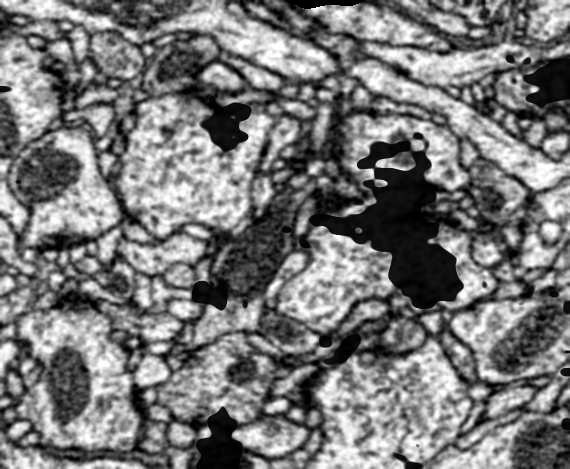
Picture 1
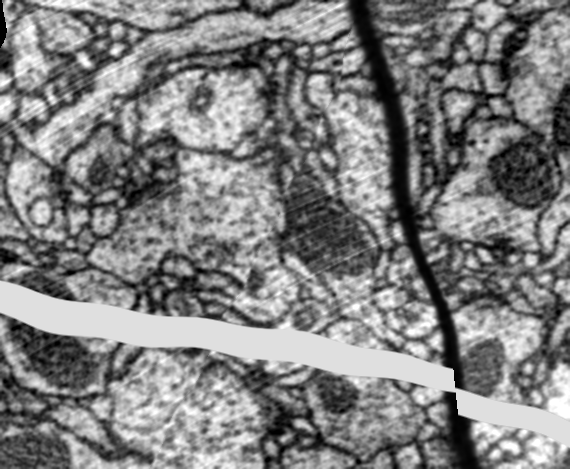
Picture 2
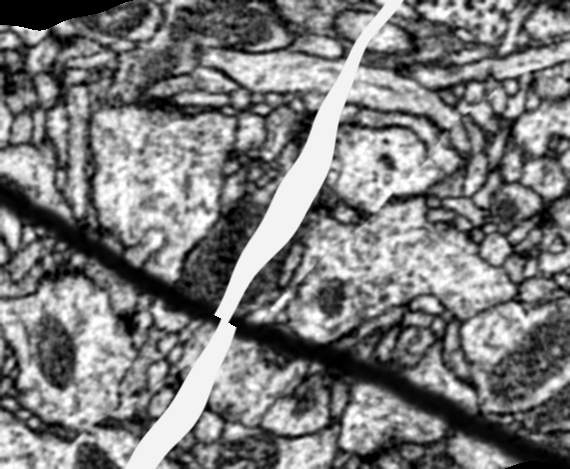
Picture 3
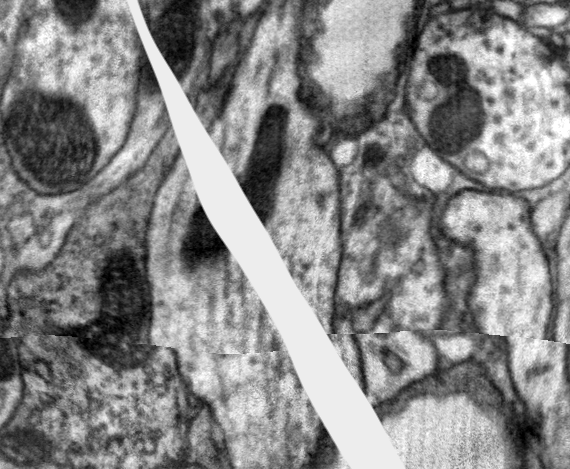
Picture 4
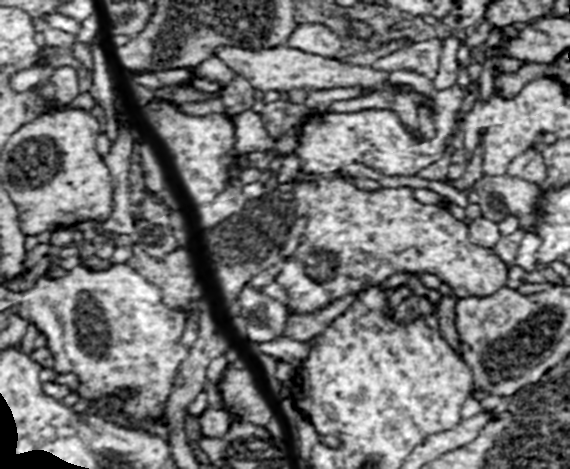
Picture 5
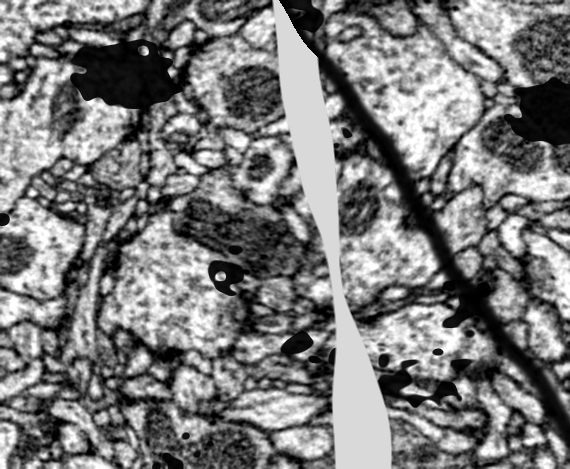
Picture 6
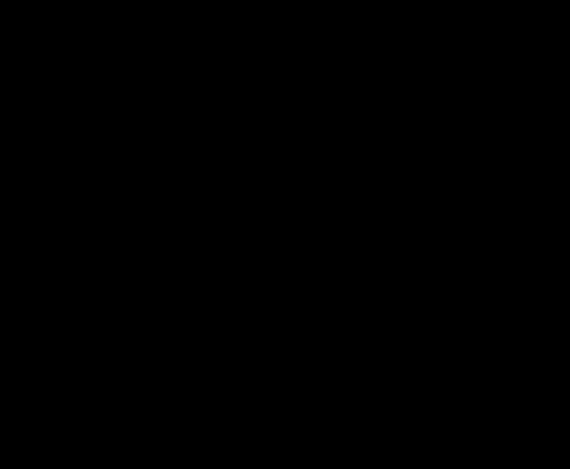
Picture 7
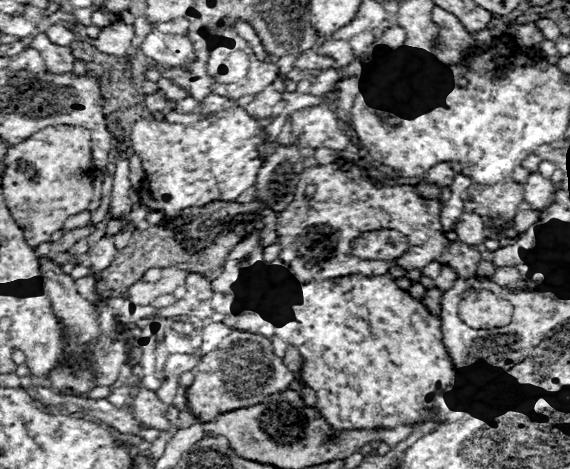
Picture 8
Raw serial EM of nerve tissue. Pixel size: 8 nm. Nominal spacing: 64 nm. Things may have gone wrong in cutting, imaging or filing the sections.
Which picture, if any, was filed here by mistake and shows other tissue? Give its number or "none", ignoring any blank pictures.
4

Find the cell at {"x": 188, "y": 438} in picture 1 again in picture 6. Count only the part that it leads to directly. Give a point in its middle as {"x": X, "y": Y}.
{"x": 183, "y": 34}

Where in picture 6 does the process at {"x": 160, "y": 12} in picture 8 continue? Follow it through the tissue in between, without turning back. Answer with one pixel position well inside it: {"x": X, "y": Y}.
{"x": 125, "y": 454}

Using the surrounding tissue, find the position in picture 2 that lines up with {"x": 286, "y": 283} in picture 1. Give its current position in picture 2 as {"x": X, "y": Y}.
{"x": 292, "y": 274}

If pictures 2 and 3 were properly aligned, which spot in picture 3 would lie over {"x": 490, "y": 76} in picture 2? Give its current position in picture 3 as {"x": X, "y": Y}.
{"x": 28, "y": 98}

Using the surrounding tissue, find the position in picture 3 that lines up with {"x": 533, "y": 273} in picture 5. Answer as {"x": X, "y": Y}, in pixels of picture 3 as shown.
{"x": 539, "y": 284}

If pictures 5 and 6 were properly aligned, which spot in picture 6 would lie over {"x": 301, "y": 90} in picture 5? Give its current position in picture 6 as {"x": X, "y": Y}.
{"x": 295, "y": 391}

